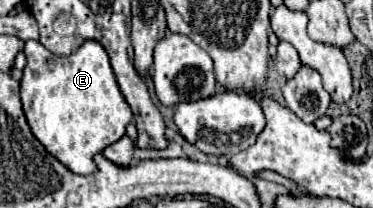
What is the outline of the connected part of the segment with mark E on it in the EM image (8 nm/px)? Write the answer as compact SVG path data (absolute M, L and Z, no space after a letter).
M88 40L70 56L56 56L40 42L26 42L24 54L28 60L20 82L24 114L32 134L44 144L44 148L66 168L84 176L94 172L96 166L92 158L106 146L108 148L102 152L104 158L116 166L132 166L134 144L124 134L134 114L118 88L104 46L96 40Z

